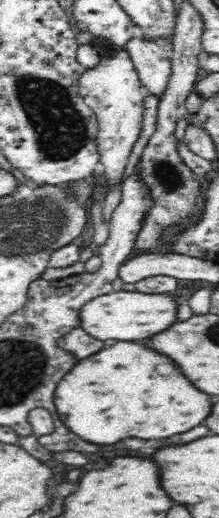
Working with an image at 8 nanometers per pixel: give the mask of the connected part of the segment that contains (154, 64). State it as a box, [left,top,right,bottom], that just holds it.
[123,34,171,97]

